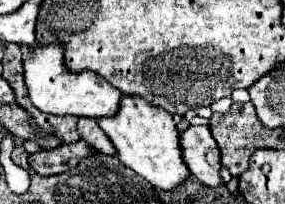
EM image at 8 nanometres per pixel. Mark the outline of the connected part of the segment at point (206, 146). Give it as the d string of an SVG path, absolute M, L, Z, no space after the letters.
M188 126L180 132L180 150L188 170L206 186L220 186L220 156L214 138L210 136L208 126Z

